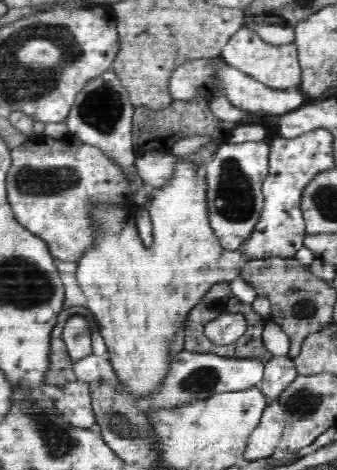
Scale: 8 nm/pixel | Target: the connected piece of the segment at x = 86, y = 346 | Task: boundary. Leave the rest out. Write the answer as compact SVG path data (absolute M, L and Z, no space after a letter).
M70 316L62 328L61 338L67 345L72 363L93 354L92 333L84 316Z

